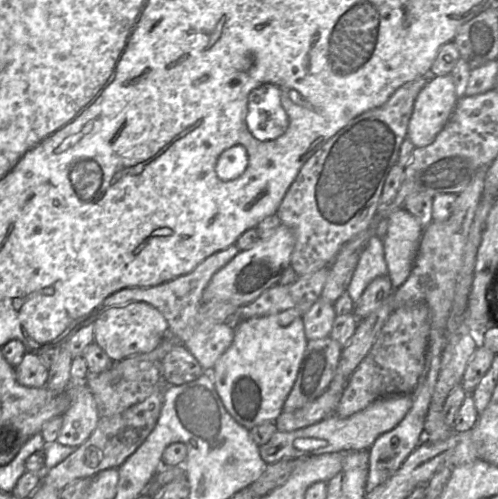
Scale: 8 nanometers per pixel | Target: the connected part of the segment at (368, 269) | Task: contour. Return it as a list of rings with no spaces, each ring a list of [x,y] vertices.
[[[373,235],[360,254],[358,264],[347,288],[356,305],[367,286],[377,277],[388,275],[384,253],[384,239]]]

